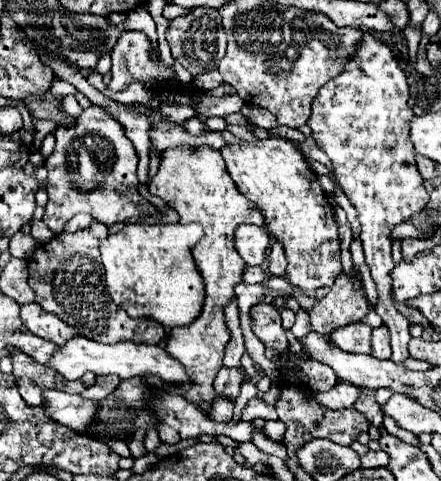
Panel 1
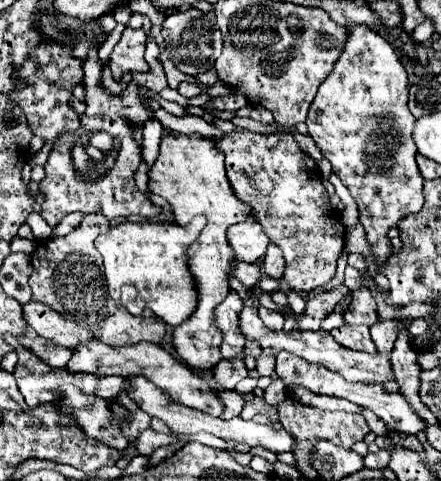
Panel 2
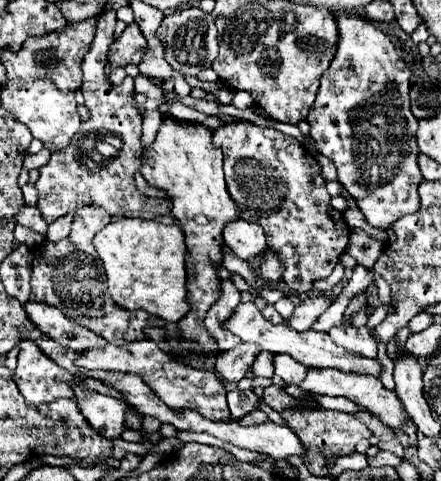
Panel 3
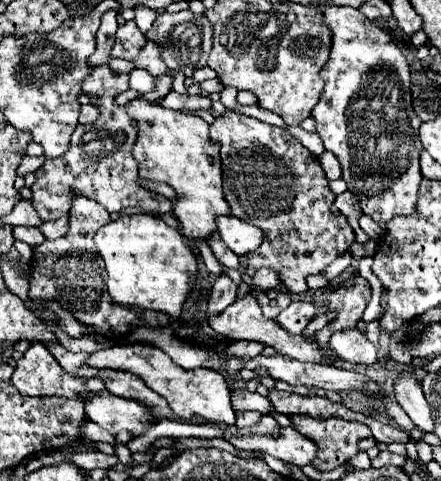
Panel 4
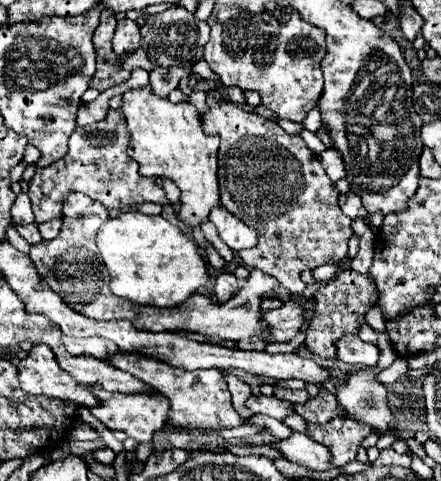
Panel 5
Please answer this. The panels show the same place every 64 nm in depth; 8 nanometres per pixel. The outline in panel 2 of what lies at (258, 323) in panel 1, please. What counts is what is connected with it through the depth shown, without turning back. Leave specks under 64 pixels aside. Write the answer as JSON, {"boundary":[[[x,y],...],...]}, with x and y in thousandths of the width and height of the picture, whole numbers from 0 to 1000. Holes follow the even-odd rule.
{"boundary":[[[585,636],[580,644],[585,644],[585,657],[599,665],[603,682],[617,682],[621,690],[626,690],[626,686],[639,686],[639,678],[644,678],[644,661],[639,661],[630,649],[617,649],[617,644],[599,640],[599,636]]]}

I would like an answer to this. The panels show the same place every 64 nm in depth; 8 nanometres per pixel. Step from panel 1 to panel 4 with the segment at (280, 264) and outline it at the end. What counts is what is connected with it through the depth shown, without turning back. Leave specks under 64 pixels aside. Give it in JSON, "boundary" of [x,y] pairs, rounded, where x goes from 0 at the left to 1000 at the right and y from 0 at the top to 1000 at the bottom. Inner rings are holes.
{"boundary":[[[590,557],[576,574],[576,590],[590,590],[590,599],[608,599],[617,590],[635,590],[626,565],[617,565],[612,557]]]}

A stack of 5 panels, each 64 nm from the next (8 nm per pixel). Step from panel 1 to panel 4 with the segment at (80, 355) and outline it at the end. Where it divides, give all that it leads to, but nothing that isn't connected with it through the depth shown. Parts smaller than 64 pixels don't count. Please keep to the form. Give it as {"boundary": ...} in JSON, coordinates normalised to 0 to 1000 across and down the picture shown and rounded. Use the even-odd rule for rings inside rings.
{"boundary":[[[322,711],[259,715],[249,723],[204,736],[195,757],[213,761],[213,765],[281,769],[281,773],[299,773],[299,778],[317,782],[331,794],[331,802],[345,807],[354,819],[363,819],[385,840],[395,861],[404,861],[413,873],[426,873],[435,861],[454,861],[467,877],[517,881],[517,886],[531,886],[531,877],[535,877],[531,852],[522,844],[517,794],[508,790],[508,782],[499,773],[472,769],[472,765],[417,769],[417,765],[399,761],[381,736],[372,736],[363,723],[354,723],[345,715],[322,715]]]}

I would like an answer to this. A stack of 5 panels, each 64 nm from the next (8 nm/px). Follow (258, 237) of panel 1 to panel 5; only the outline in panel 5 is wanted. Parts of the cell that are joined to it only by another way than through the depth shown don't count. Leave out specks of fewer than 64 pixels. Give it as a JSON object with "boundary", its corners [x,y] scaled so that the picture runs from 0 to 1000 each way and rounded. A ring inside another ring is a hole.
{"boundary":[[[494,428],[476,441],[476,457],[490,466],[499,495],[531,520],[544,524],[553,516],[571,516],[585,499],[580,478],[558,470],[549,457],[531,453],[526,445],[512,441],[512,432]]]}

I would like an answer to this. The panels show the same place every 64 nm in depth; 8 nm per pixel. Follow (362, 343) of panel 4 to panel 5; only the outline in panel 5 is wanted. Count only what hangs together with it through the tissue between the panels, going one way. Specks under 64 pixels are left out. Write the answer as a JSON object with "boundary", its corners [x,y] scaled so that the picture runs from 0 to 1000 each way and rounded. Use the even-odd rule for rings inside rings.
{"boundary":[[[776,699],[762,707],[762,740],[789,757],[853,761],[857,723],[839,711],[821,711],[812,699]]]}

